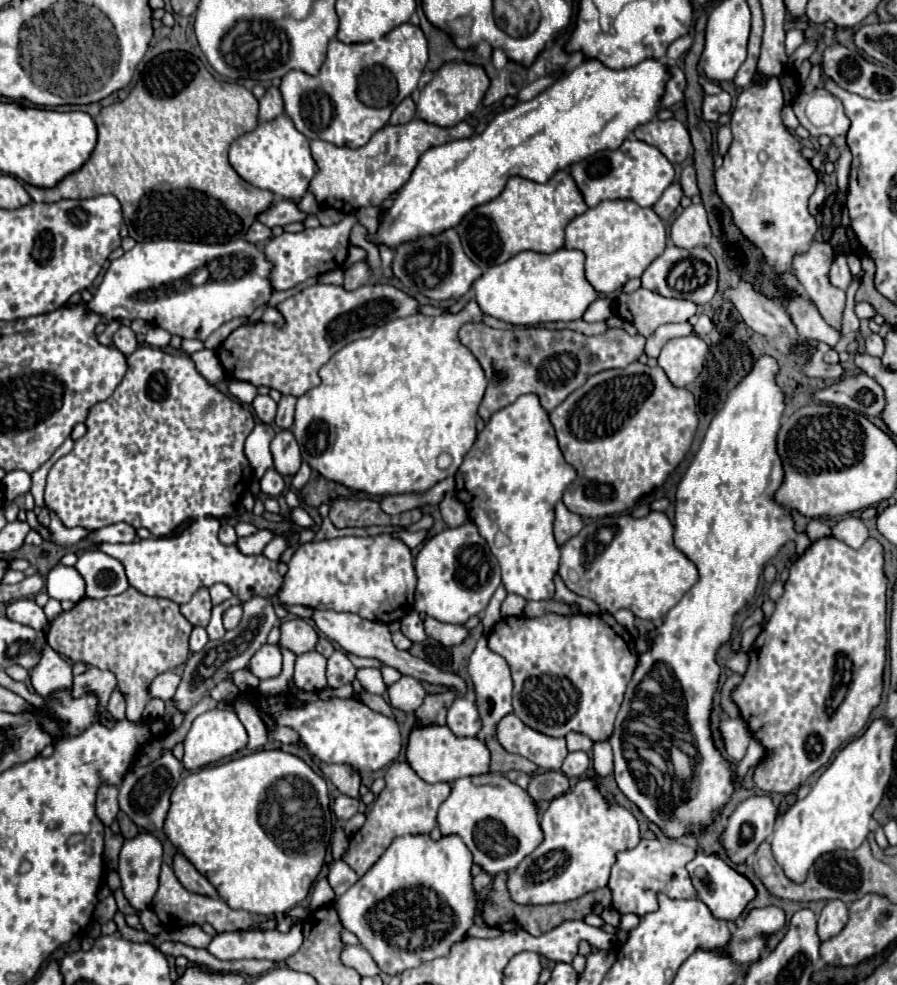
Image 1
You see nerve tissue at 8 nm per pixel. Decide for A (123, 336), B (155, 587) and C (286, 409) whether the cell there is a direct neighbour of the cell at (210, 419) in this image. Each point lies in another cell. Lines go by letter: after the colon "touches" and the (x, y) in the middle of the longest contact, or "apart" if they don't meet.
A: touches (132, 351)
B: touches (186, 524)
C: apart

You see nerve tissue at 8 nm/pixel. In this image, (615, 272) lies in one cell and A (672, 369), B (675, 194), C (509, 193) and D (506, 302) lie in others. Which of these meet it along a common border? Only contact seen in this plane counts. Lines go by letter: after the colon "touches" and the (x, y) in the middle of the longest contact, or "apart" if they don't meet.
A: apart
B: touches (658, 215)
C: touches (569, 222)
D: touches (584, 268)

